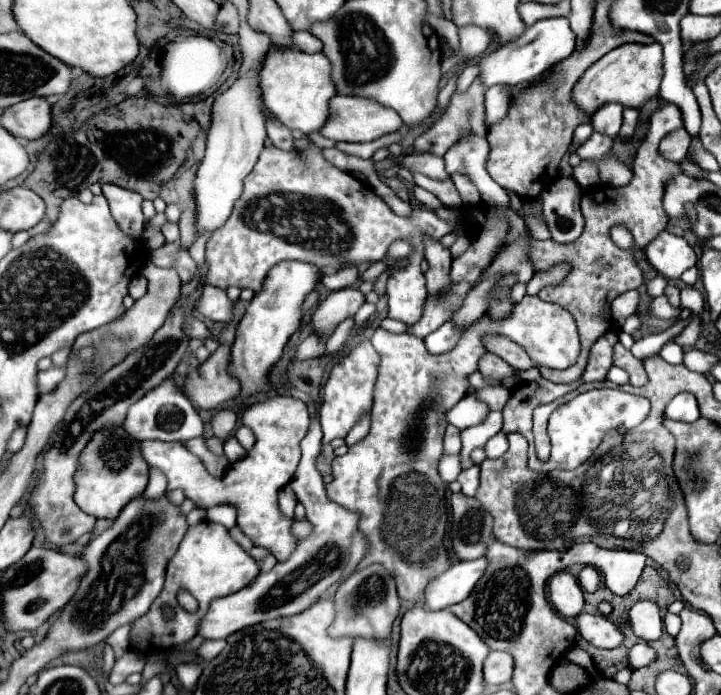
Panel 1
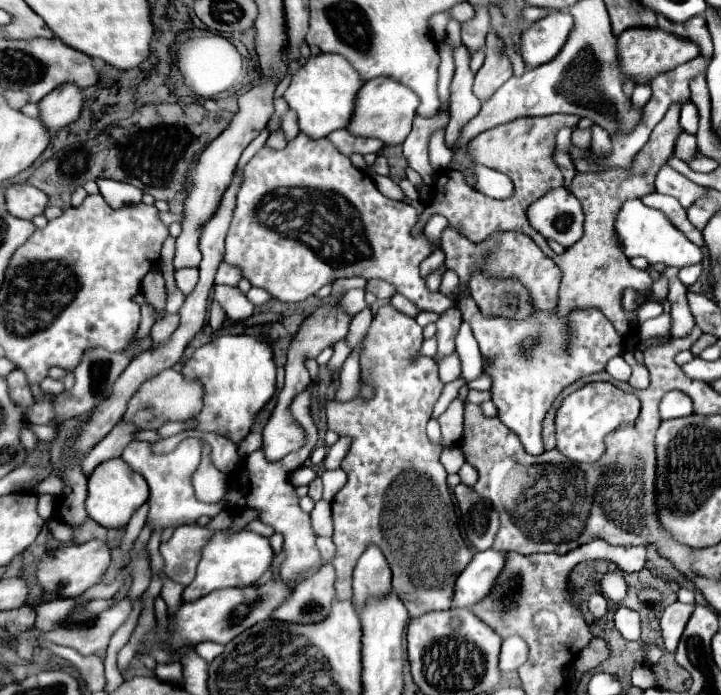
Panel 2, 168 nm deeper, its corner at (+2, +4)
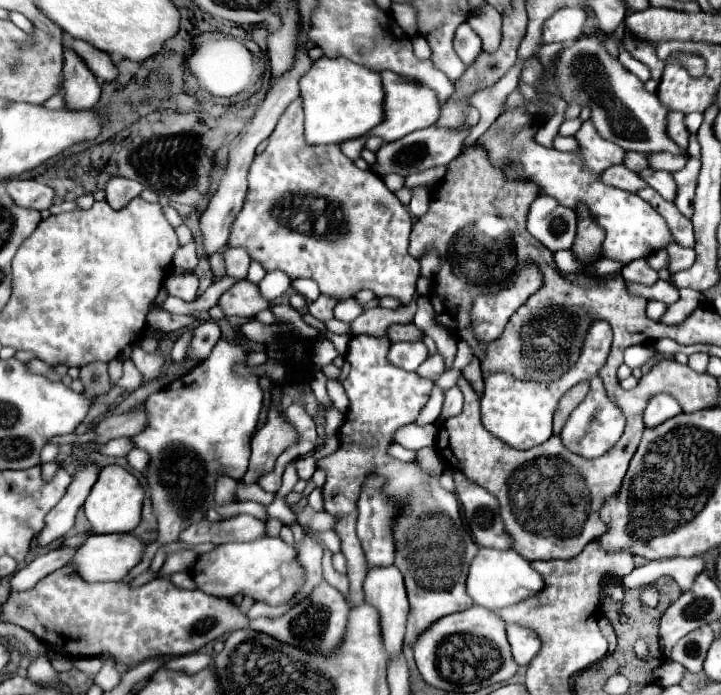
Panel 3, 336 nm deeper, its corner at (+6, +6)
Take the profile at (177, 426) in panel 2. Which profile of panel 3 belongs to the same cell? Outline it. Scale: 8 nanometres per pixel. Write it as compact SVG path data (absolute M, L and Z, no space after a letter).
M122 437L110 440L100 447L98 453L112 457L125 457L134 448L131 438Z

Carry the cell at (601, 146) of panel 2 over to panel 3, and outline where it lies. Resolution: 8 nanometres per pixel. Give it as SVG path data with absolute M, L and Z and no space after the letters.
M512 111L500 115L496 123L476 143L482 145L482 149L488 153L490 161L498 169L504 169L506 179L532 181L538 185L542 195L550 195L560 205L574 211L580 203L588 207L594 221L606 231L606 239L602 243L602 257L626 265L634 259L642 259L654 251L666 249L666 245L674 239L664 219L638 195L602 183L602 173L614 163L622 163L626 151L616 143L600 137L590 119L582 123L580 131L576 133L576 141L578 151L574 153L540 147L532 141L532 117L524 115L524 111Z

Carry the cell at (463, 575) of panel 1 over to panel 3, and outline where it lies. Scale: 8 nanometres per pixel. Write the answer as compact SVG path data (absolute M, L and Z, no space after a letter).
M480 549L474 563L470 565L468 573L468 595L474 599L476 605L486 607L490 611L516 605L530 595L536 595L544 589L544 579L538 571L532 569L530 561L518 555L516 551L494 551L494 549Z

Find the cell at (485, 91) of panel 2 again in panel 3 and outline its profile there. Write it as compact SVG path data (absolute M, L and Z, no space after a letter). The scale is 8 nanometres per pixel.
M488 3L468 15L470 27L480 35L484 51L496 51L502 37L502 15Z

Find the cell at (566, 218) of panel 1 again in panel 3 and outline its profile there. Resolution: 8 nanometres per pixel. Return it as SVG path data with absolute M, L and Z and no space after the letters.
M546 195L534 199L528 213L528 231L552 253L572 249L576 237L576 213Z

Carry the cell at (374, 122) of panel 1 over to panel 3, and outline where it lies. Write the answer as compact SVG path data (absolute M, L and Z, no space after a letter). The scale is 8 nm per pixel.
M382 71L380 75L382 75L384 91L386 91L386 123L382 123L382 127L376 127L376 131L372 131L372 135L380 135L384 141L396 141L412 131L426 129L438 121L440 101L438 101L436 91L432 91L416 81L410 81L402 75L396 75L394 71Z

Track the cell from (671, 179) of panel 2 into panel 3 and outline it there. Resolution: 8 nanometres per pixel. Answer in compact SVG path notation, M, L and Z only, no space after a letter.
M646 169L640 171L640 177L652 187L656 189L666 201L672 201L676 195L676 187L674 187L674 179L668 171L654 171L654 169Z

